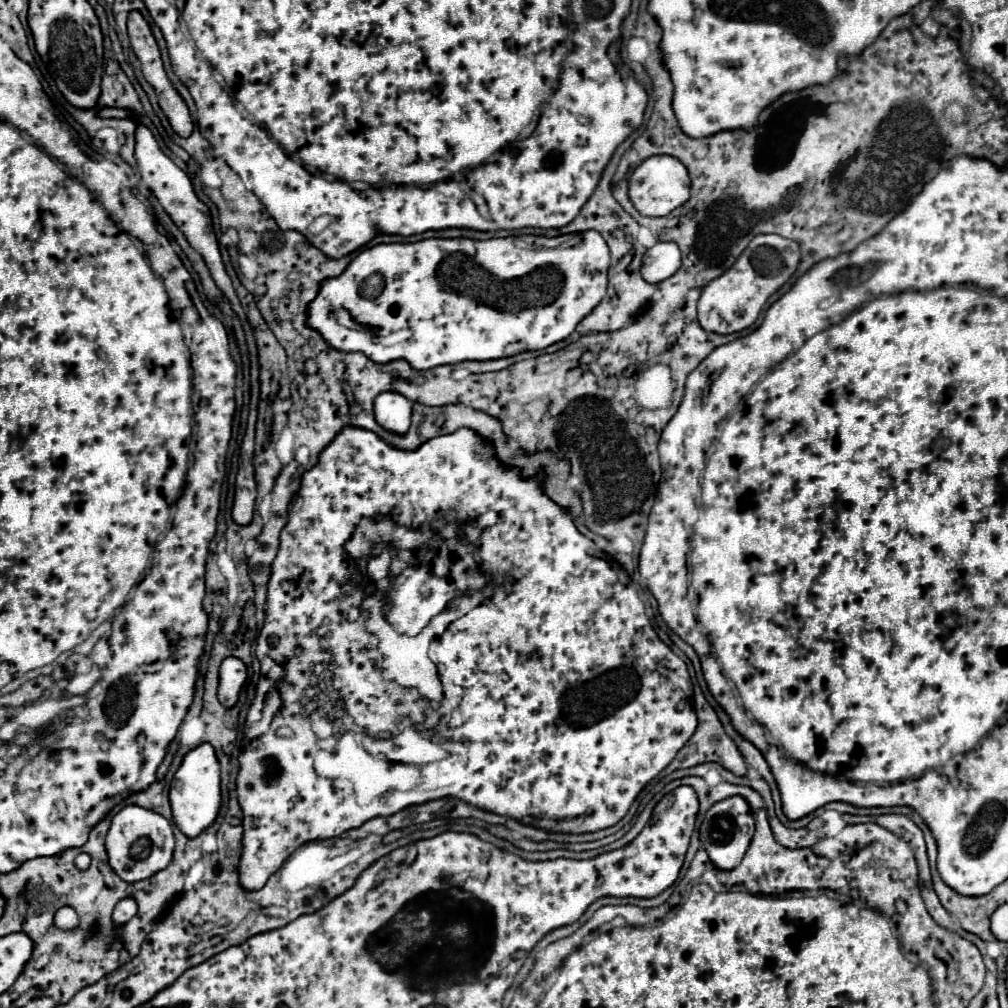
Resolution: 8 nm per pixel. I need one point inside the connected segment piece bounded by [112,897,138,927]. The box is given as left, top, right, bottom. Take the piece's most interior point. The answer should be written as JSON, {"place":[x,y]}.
{"place":[126,910]}

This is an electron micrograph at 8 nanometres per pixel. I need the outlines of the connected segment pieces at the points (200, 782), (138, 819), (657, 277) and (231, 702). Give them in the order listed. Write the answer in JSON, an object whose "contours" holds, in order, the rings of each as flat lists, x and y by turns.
{"contours":[[[202,743,200,747,186,753,180,769,172,779,170,803,174,821,186,837,198,837,204,829,208,829,214,823,222,805,222,795,220,795,220,765,210,743]],[[128,805,120,813,114,815,110,831,108,831,108,859,110,867,116,871,116,875,128,883,136,883,142,879,152,877,154,873,166,869,172,861,174,851,174,835,172,825,162,815,138,807]],[[656,243,644,253,642,277,648,283,660,283,672,277,682,265,682,253,676,243]],[[228,657,226,661,222,661,220,667,220,687,218,687,218,699,226,709,232,709,238,701,240,689,246,683,248,673,246,673,246,665,236,659,236,657]]]}

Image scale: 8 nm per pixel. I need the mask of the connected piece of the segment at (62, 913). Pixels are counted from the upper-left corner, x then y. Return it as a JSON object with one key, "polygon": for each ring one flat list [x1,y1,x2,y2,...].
{"polygon":[[62,907,56,917,54,917,54,923,58,929,62,931,70,931,70,929,76,929,78,927,78,915,72,907]]}

